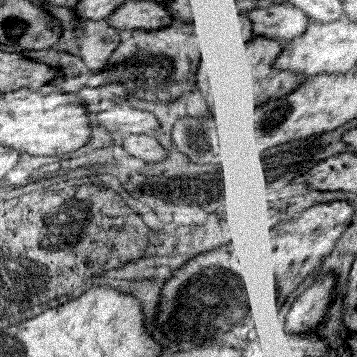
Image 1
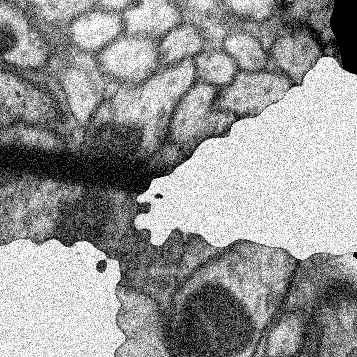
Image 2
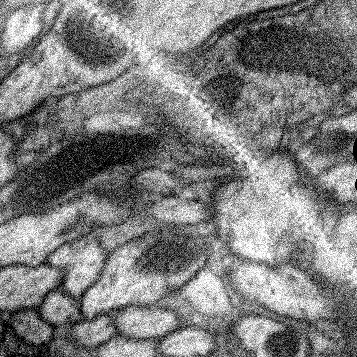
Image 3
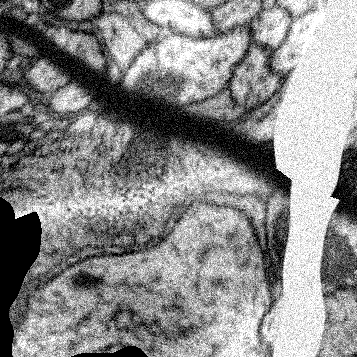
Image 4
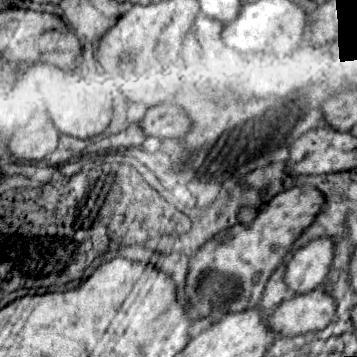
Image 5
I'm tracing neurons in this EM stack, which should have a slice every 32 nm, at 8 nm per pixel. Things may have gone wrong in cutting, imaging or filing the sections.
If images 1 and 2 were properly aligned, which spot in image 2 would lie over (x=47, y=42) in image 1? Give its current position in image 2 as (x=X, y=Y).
(x=33, y=62)

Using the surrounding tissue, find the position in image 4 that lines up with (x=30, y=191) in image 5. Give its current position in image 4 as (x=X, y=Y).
(x=70, y=141)

